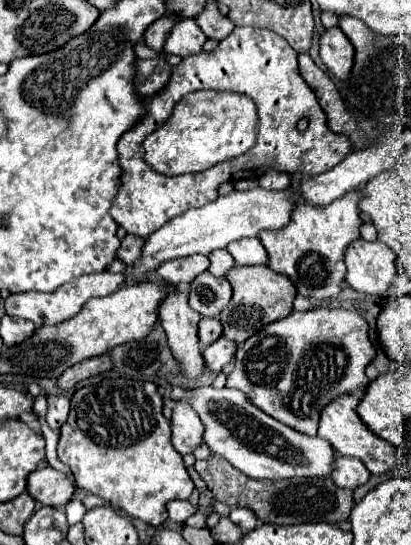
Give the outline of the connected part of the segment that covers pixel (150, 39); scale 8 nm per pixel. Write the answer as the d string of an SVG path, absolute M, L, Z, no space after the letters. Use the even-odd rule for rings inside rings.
M163 16L163 18L159 18L157 22L153 22L147 30L145 30L145 34L143 34L143 42L149 46L149 48L153 48L155 52L163 52L163 44L165 44L165 38L167 38L167 34L169 34L169 28L173 28L173 24L177 22L179 18L171 18L171 16Z

